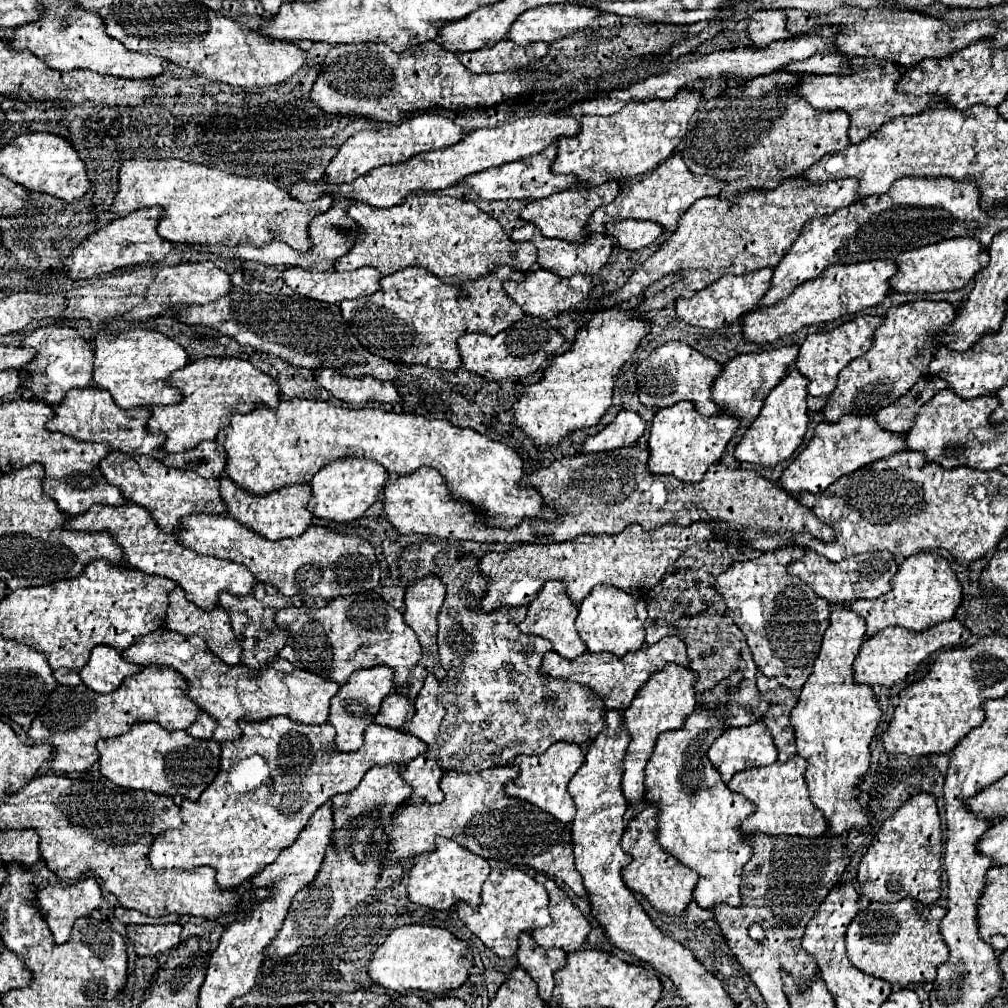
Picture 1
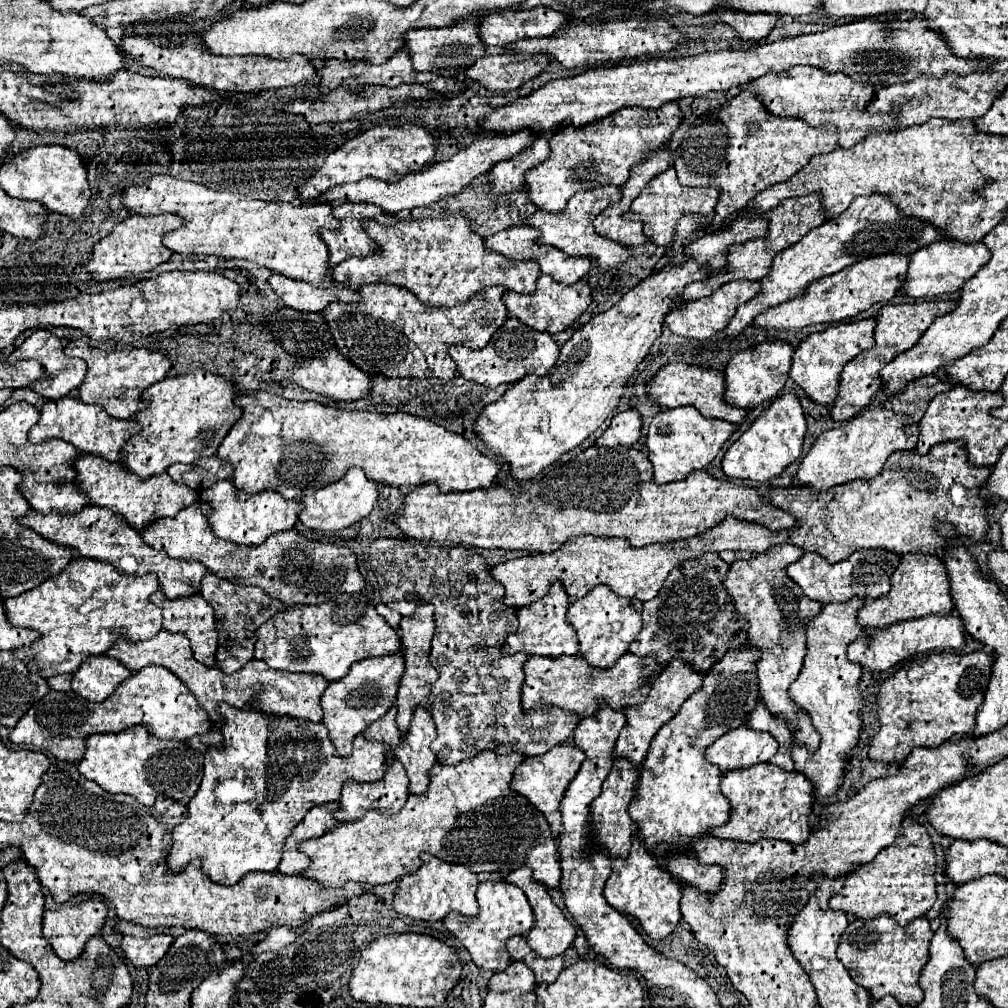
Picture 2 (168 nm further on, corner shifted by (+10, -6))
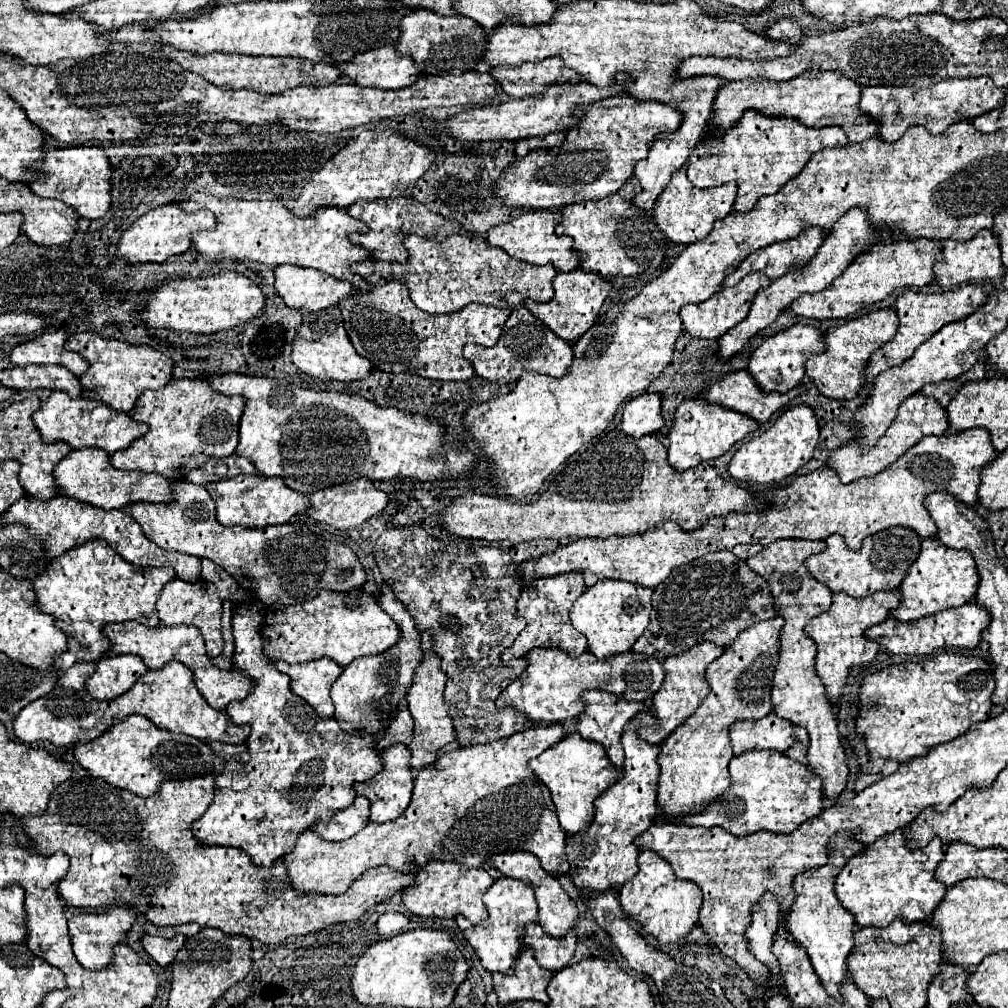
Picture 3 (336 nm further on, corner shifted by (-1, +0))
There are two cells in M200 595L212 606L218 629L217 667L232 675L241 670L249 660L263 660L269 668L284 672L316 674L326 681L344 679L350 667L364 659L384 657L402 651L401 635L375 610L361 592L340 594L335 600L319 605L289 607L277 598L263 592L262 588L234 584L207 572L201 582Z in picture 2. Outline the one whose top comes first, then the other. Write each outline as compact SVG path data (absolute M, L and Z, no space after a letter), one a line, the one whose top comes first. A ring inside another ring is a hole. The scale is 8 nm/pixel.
M210 571L204 575L199 593L214 609L218 629L217 667L229 675L238 672L249 660L254 659L254 643L258 627L276 613L290 608L277 598L263 592L260 587L234 584Z
M361 592L340 594L335 600L319 605L295 605L264 621L256 631L254 659L263 660L269 668L284 672L316 674L326 681L344 679L350 667L364 659L384 657L402 651L401 635L375 610Z

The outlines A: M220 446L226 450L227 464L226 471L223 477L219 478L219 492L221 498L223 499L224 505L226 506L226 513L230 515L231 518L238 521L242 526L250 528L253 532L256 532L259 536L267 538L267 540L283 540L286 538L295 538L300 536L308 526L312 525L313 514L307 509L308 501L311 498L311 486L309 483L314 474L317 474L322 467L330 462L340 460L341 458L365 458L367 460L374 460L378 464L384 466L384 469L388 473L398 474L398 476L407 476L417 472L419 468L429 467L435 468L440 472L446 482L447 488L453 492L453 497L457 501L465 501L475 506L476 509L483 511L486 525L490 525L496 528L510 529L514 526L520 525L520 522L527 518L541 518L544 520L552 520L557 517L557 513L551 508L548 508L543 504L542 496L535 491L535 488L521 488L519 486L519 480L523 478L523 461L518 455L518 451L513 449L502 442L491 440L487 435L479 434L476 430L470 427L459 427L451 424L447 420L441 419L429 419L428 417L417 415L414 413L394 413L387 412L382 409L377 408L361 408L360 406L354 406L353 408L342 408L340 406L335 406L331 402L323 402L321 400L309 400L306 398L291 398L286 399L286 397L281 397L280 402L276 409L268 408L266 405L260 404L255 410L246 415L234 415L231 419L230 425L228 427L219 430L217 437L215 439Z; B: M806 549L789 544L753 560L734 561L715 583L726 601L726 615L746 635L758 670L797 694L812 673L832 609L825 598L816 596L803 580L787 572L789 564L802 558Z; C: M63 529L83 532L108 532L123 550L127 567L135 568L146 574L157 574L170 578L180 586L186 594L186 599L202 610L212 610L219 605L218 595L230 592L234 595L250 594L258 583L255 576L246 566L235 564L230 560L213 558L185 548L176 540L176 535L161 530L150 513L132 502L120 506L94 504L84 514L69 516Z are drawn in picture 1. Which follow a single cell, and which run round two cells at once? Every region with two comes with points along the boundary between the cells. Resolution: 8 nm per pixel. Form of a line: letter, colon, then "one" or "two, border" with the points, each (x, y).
A: two, border (225, 475), (236, 484), (255, 494), (264, 494), (287, 484), (308, 484)
B: one
C: one

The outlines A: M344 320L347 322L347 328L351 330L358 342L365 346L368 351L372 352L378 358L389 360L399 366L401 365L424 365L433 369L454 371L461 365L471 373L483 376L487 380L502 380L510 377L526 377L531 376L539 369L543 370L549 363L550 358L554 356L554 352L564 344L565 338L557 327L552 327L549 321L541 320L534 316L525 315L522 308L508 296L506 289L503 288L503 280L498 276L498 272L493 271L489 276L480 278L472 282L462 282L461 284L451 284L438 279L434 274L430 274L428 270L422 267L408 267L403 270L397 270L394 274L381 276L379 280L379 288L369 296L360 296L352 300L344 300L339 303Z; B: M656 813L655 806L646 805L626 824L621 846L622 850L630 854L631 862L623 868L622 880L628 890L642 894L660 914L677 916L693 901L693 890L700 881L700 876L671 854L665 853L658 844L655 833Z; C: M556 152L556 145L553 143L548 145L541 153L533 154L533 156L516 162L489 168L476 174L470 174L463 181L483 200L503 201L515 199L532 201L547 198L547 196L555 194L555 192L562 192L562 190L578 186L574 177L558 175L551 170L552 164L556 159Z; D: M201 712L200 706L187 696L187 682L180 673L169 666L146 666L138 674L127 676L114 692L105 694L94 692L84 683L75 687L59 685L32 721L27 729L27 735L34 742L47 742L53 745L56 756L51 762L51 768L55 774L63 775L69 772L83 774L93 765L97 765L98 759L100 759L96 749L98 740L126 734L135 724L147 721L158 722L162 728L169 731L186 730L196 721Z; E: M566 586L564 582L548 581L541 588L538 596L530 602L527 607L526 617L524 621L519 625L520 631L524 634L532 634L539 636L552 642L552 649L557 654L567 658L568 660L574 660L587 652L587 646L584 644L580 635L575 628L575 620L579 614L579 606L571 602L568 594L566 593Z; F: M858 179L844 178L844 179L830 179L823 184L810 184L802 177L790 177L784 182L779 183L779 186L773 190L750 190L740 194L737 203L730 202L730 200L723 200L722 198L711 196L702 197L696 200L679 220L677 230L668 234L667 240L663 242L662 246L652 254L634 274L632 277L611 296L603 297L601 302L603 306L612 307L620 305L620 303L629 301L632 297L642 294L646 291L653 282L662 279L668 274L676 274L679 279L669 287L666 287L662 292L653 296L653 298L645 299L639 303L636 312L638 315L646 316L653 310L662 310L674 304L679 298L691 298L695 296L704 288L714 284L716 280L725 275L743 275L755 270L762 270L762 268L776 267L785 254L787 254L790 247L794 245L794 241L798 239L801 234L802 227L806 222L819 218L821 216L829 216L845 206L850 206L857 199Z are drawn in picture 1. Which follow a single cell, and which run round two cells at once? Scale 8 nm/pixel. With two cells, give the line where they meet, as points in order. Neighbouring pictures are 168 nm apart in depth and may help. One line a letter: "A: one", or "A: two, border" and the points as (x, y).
A: two, border (525, 315), (494, 335), (481, 332), (465, 333), (457, 341), (462, 364)
B: one
C: one
D: one
E: one
F: one

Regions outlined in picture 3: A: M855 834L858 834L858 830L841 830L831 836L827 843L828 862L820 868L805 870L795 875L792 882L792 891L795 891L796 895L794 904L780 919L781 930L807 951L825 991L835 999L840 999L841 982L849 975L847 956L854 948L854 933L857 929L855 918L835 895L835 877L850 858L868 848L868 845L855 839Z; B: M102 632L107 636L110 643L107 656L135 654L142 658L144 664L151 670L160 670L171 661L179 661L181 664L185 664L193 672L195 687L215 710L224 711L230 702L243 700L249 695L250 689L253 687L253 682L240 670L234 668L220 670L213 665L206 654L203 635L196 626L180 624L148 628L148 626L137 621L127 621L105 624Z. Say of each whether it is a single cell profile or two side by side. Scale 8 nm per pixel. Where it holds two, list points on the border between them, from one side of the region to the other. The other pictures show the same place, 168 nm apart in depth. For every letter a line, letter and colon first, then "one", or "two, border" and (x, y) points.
A: one
B: one

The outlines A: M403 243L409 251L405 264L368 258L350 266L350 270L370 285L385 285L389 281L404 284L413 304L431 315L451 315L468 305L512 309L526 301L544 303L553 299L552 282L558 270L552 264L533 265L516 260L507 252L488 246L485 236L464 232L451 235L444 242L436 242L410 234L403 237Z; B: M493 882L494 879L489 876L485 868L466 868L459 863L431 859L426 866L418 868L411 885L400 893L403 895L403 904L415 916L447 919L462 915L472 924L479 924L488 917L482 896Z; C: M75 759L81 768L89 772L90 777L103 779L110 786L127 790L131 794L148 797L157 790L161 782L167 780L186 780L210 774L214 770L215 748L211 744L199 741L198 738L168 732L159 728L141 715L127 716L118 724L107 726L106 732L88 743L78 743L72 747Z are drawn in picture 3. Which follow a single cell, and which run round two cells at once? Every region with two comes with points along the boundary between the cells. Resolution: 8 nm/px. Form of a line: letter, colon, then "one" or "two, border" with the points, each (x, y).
A: one
B: one
C: one

